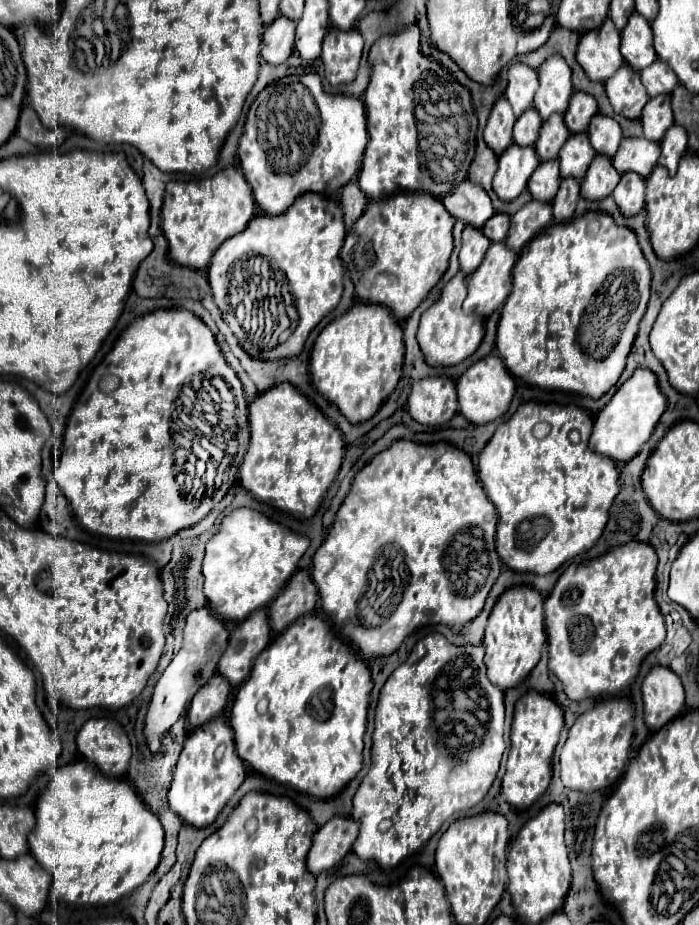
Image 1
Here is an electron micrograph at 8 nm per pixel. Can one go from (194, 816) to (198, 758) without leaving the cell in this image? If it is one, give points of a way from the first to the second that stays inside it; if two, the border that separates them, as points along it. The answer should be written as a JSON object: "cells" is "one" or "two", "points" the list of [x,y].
{"cells":"one","points":[[191,803],[197,772]]}

